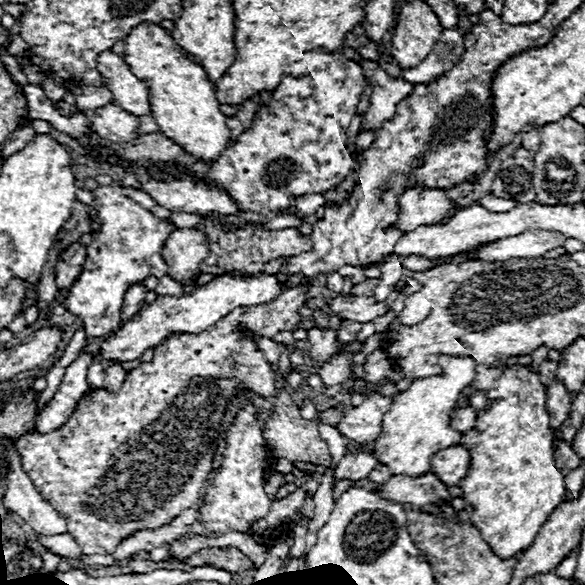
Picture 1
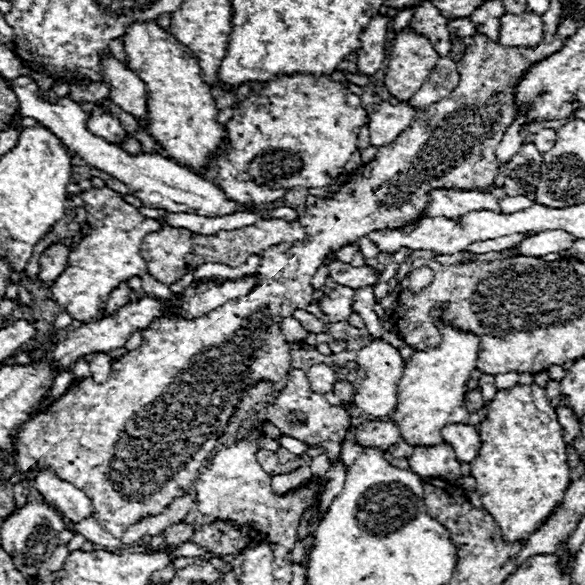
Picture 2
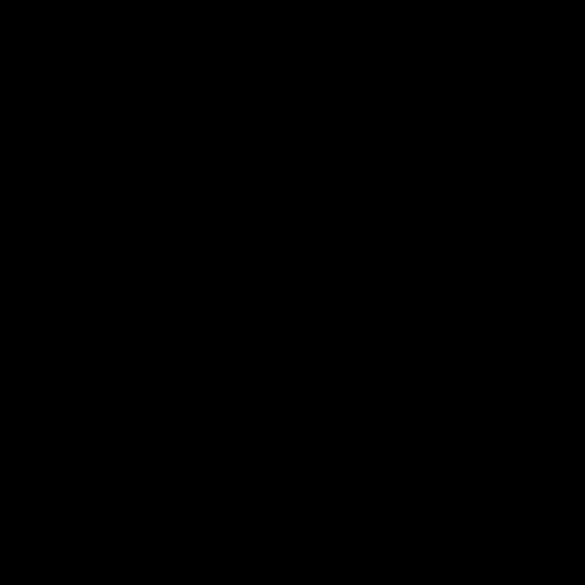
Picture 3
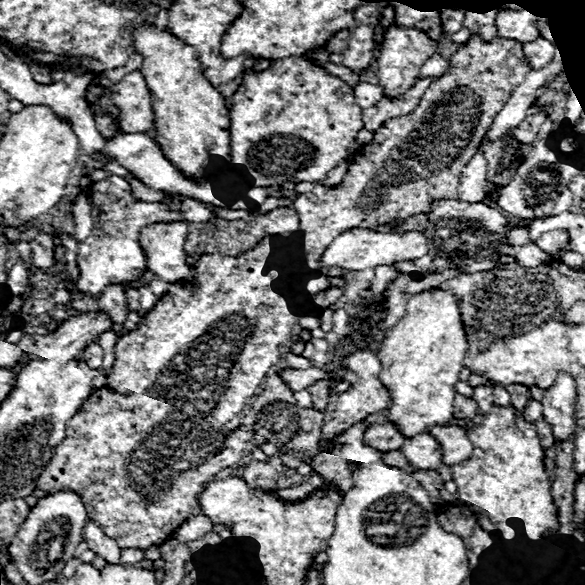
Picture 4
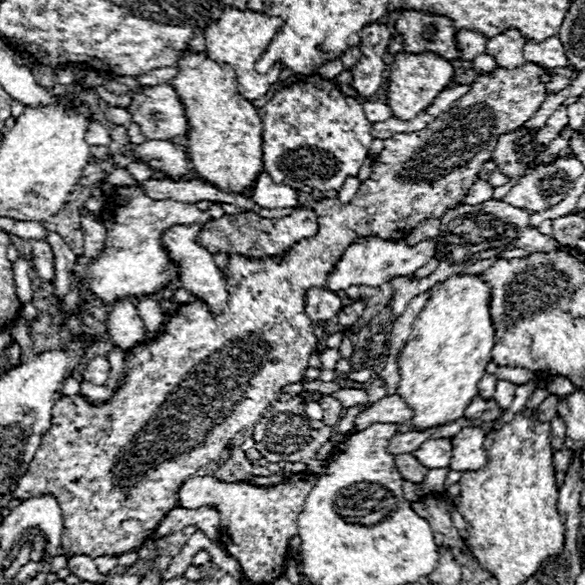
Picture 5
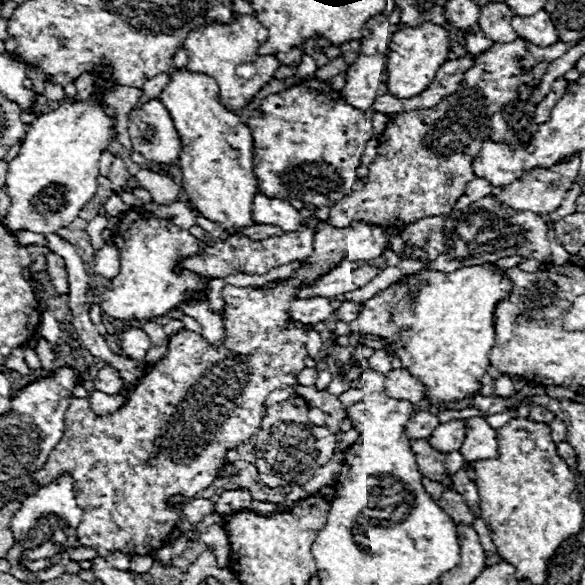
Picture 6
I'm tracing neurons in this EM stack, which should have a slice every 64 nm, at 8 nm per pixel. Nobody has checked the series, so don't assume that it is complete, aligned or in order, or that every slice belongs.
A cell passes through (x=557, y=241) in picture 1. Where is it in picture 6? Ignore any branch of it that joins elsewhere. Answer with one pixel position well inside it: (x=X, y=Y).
(x=574, y=231)

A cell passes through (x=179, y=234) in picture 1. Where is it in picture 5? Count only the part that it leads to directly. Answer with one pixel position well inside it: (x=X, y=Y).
(x=198, y=274)

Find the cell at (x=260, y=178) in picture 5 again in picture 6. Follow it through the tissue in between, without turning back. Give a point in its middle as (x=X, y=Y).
(x=275, y=212)

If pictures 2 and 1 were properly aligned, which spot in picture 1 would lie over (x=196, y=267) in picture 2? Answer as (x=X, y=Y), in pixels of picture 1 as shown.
(x=215, y=271)

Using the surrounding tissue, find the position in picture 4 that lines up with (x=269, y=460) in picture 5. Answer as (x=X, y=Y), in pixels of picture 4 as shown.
(x=289, y=472)

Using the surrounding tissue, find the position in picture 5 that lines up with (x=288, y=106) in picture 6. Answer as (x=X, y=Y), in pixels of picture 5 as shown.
(x=297, y=101)

